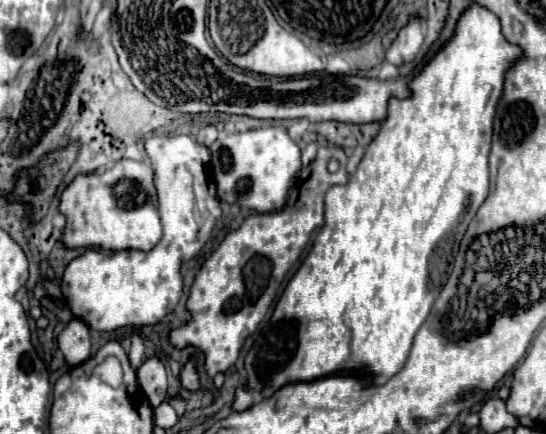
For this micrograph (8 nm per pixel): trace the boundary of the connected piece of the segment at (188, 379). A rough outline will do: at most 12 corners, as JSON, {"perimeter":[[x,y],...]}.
{"perimeter":[[193,363],[181,369],[185,389],[199,389],[199,375]]}

